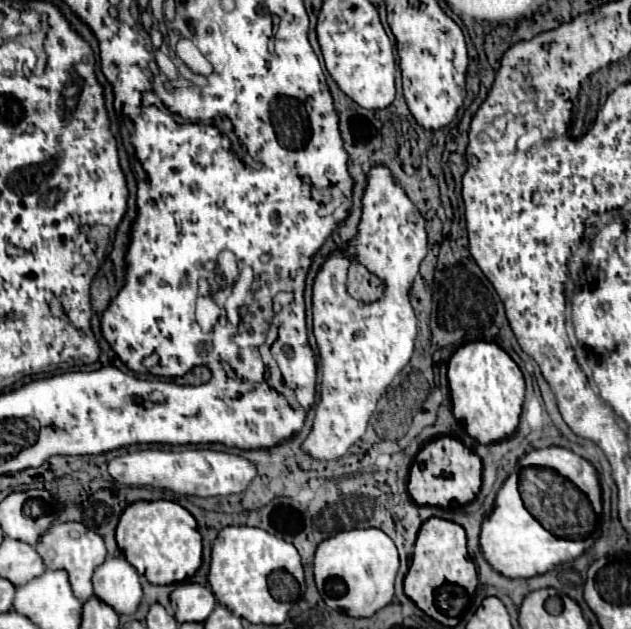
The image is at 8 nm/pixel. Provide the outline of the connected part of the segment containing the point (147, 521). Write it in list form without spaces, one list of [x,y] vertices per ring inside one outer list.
[[[136,501],[124,509],[116,527],[116,543],[126,561],[154,585],[182,583],[190,579],[202,563],[202,537],[196,529],[196,519],[174,501]]]

